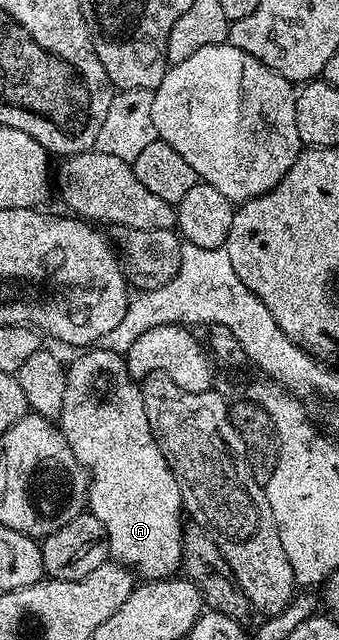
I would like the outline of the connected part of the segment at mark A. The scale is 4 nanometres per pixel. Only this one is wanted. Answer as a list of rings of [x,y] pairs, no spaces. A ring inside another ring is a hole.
[[[94,346],[83,356],[78,356],[74,361],[69,361],[66,370],[66,385],[64,386],[64,410],[60,417],[60,427],[68,446],[72,446],[72,454],[81,462],[88,477],[88,510],[100,522],[104,522],[104,530],[108,534],[110,543],[110,556],[117,563],[129,568],[131,572],[137,574],[143,581],[148,580],[168,580],[171,579],[182,567],[182,525],[184,523],[184,509],[182,507],[182,495],[180,486],[152,434],[152,426],[148,426],[148,414],[144,410],[144,398],[141,387],[136,383],[135,377],[131,376],[126,368],[126,361],[121,355],[105,346]]]

